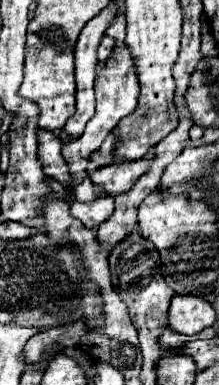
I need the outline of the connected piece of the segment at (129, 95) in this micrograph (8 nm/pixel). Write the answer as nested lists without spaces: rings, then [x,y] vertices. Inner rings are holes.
[[[116,43],[110,57],[104,61],[102,69],[96,71],[96,115],[88,121],[84,133],[76,141],[64,143],[62,147],[64,159],[72,165],[74,177],[80,177],[84,169],[84,165],[78,165],[78,163],[84,163],[94,151],[98,151],[104,137],[120,123],[120,119],[136,109],[138,93],[140,93],[140,87],[138,87],[138,77],[136,77],[136,61],[132,59],[124,43]]]

